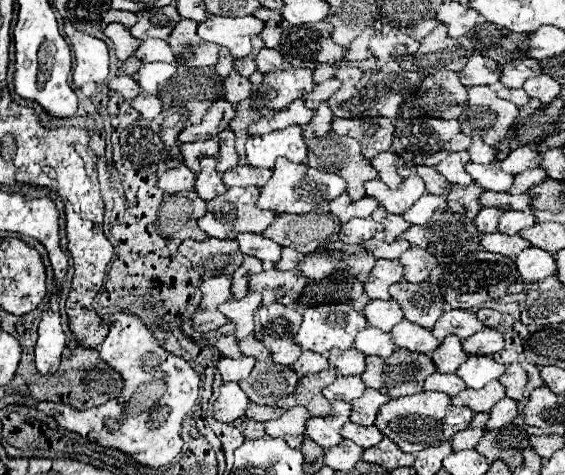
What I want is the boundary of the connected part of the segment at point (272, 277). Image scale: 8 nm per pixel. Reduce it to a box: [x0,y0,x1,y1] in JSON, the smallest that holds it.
[248,268,308,304]

